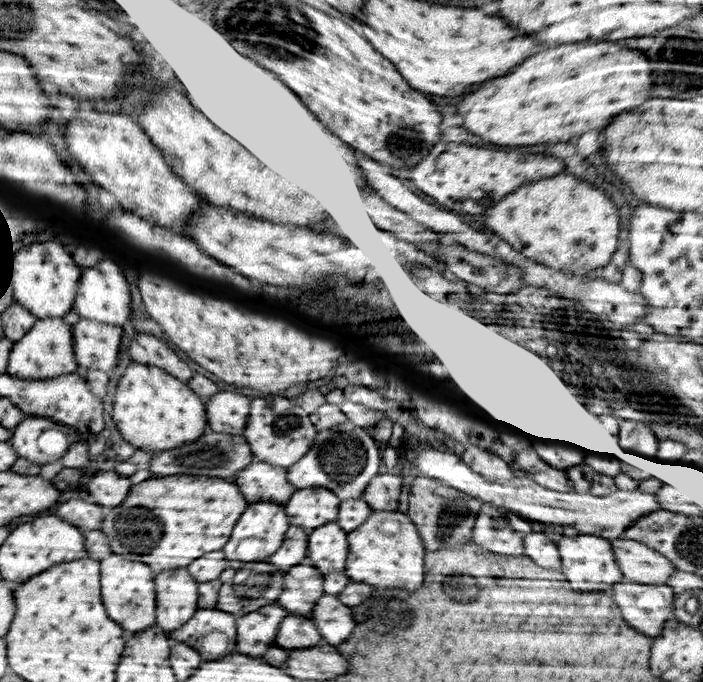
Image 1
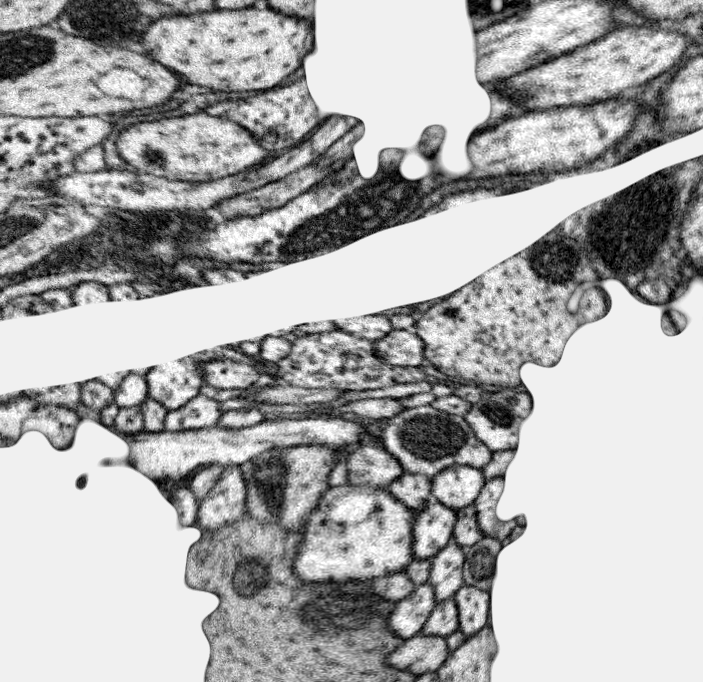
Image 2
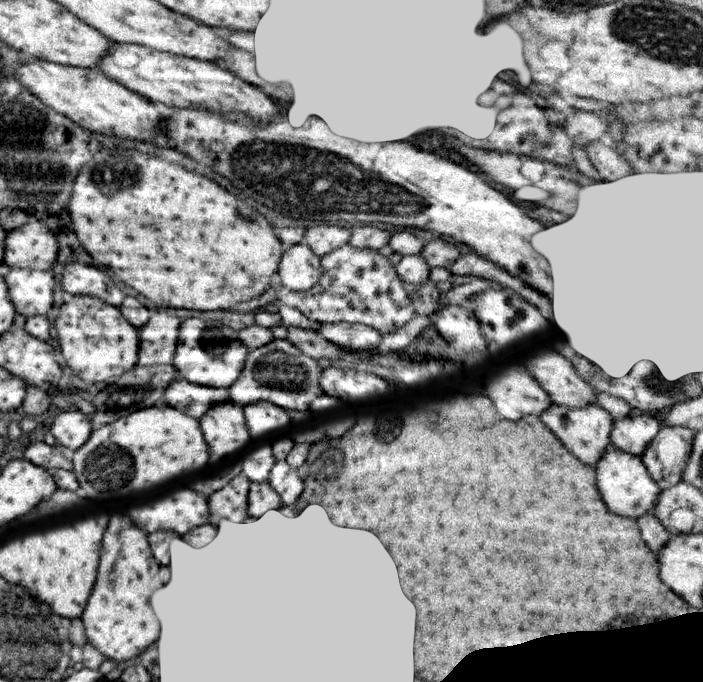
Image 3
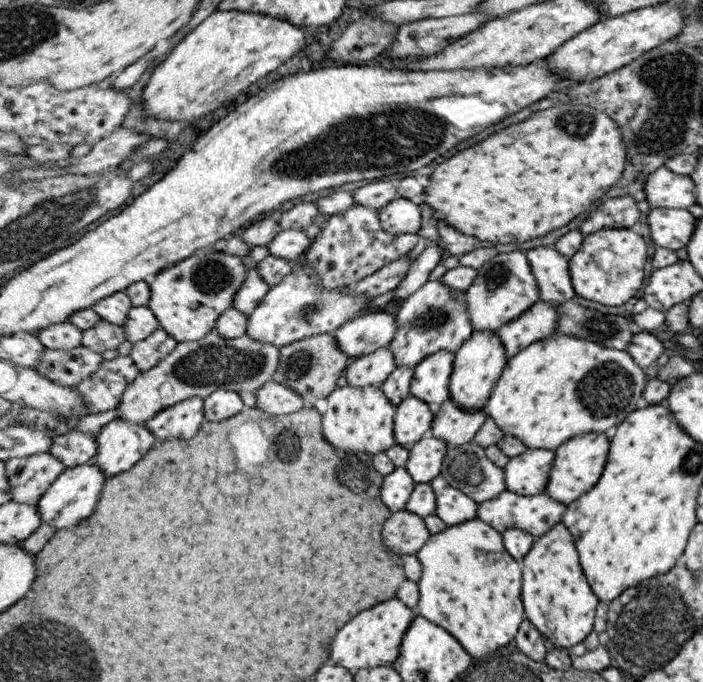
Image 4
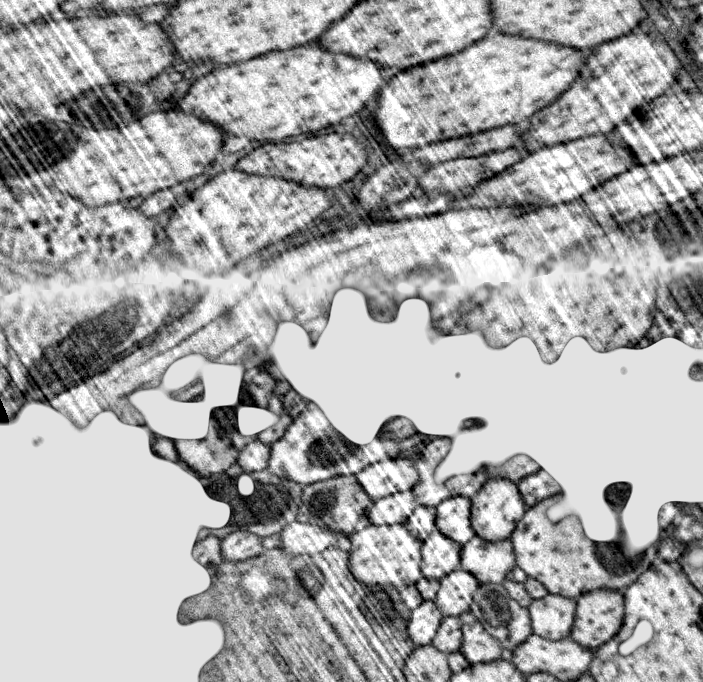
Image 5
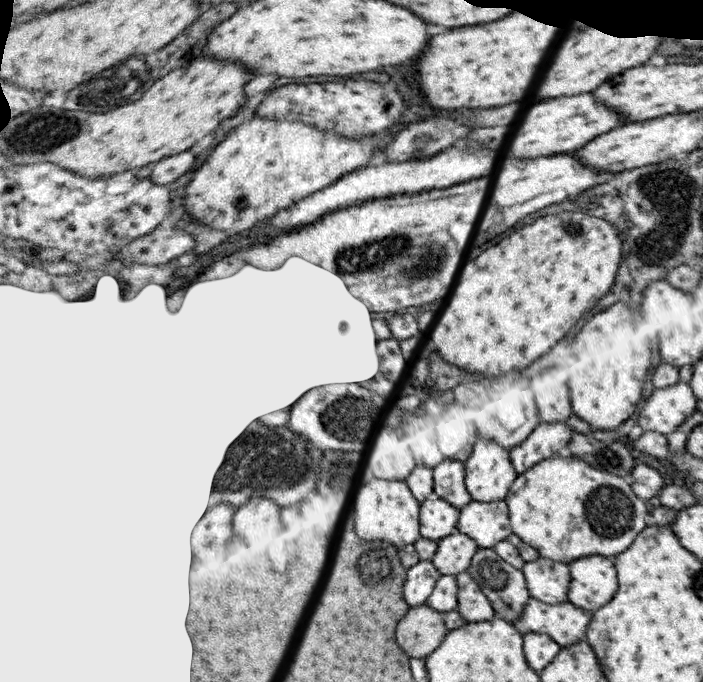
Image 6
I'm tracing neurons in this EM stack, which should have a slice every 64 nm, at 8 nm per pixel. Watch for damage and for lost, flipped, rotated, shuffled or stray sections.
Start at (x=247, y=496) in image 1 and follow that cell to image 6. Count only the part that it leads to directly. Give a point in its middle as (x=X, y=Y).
(x=545, y=442)

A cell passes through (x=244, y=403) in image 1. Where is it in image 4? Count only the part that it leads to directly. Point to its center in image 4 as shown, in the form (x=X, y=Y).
(x=552, y=269)

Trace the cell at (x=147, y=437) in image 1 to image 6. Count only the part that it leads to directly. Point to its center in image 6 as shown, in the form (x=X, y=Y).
(x=607, y=381)

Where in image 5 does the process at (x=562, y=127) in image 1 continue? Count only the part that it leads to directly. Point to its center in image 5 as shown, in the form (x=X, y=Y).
(x=283, y=96)

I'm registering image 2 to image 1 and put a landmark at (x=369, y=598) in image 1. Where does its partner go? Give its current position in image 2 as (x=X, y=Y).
(x=371, y=595)

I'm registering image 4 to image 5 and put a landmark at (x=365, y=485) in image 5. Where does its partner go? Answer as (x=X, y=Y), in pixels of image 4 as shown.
(x=345, y=343)

